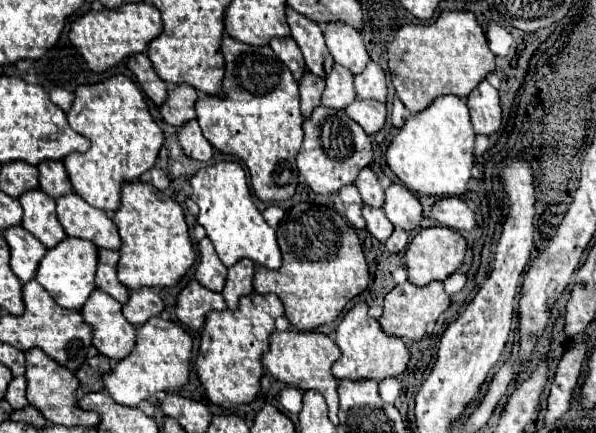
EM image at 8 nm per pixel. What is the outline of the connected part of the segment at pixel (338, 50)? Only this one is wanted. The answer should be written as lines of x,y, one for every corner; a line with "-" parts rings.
344,21
322,23
322,31
324,31
324,39
334,61
350,69
354,75
362,73
370,57
362,45
360,31

